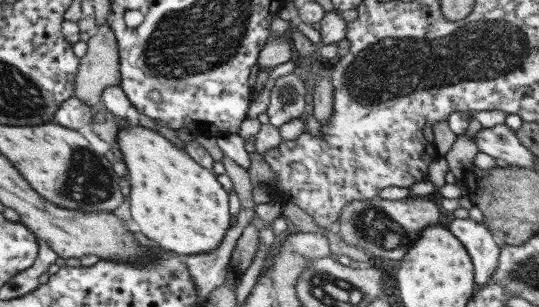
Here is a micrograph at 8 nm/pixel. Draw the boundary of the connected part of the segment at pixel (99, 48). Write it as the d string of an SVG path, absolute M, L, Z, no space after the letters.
M108 22L95 28L87 45L75 80L74 96L95 107L102 101L105 87L121 85L123 81L120 48L115 31Z

